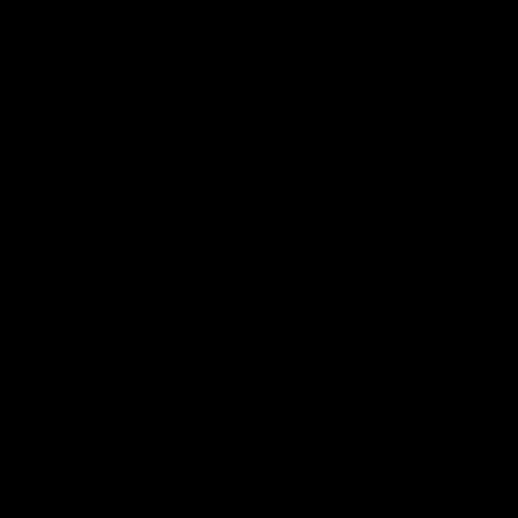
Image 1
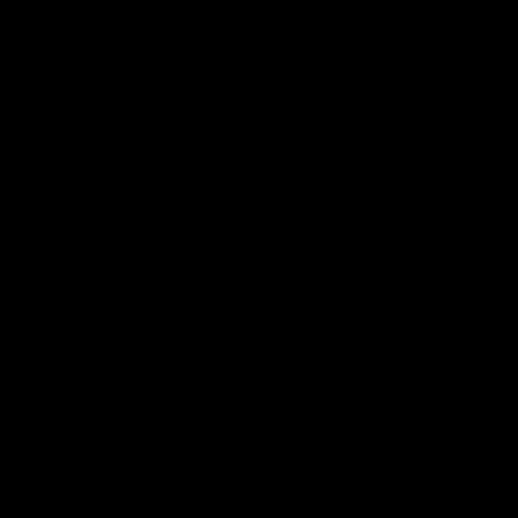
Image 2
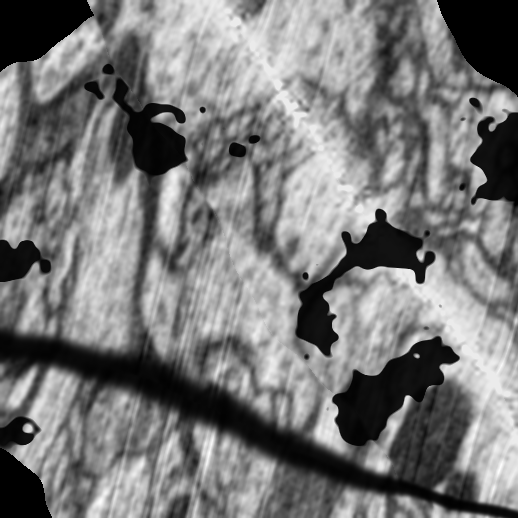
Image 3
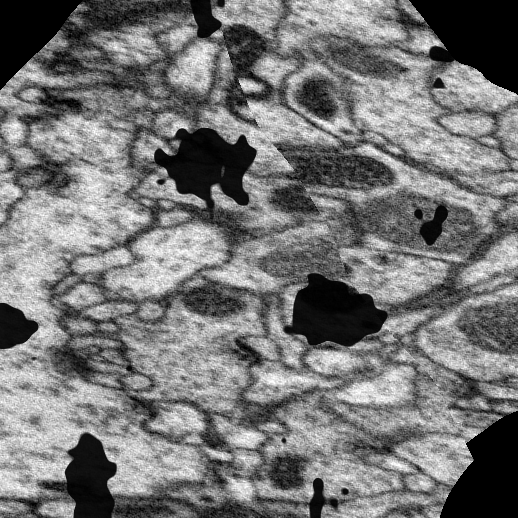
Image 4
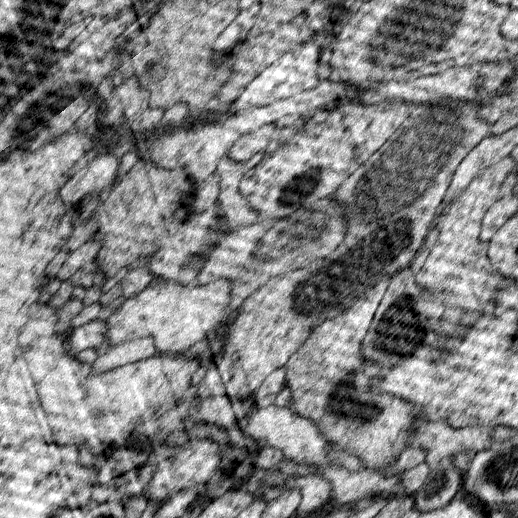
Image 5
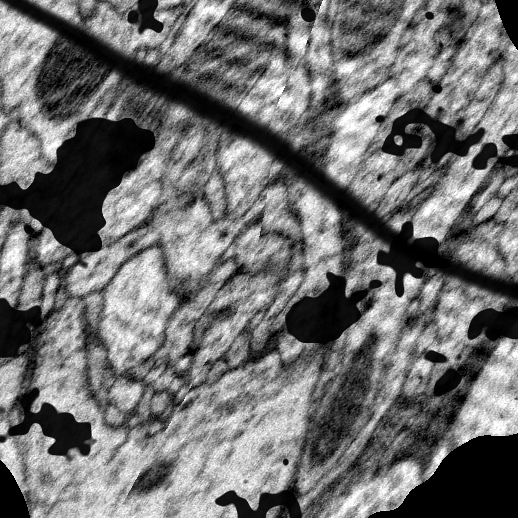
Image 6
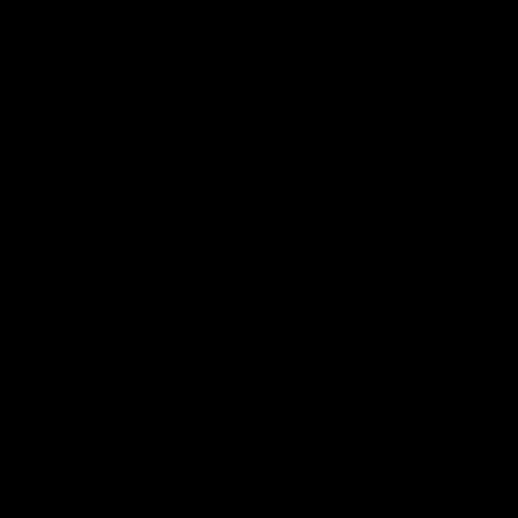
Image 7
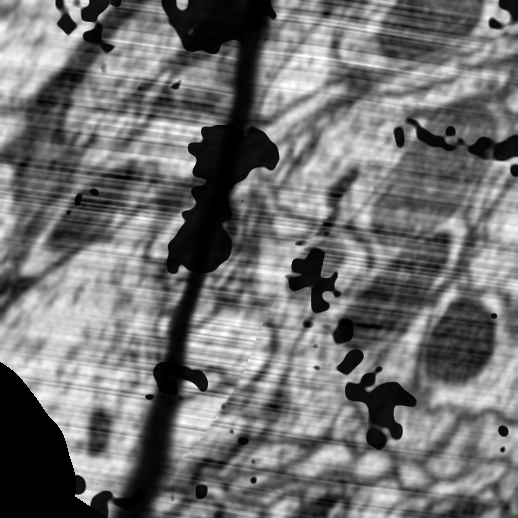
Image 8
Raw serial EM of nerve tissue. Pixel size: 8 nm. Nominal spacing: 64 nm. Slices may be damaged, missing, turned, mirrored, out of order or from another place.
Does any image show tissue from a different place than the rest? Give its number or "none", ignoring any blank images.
none

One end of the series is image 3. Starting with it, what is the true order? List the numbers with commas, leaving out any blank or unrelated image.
3, 6, 8, 5, 4

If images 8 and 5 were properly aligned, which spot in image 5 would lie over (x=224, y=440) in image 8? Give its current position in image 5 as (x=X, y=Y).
(x=169, y=388)

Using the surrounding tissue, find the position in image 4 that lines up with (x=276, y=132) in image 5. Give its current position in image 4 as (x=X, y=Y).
(x=355, y=354)

